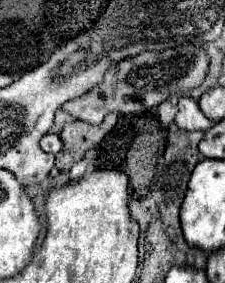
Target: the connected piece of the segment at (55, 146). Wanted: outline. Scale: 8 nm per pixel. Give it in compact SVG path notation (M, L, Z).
M49 133L49 135L45 135L43 139L41 139L41 149L43 151L47 151L47 153L59 153L61 149L63 149L63 141L59 139L59 135L53 135L53 133Z

